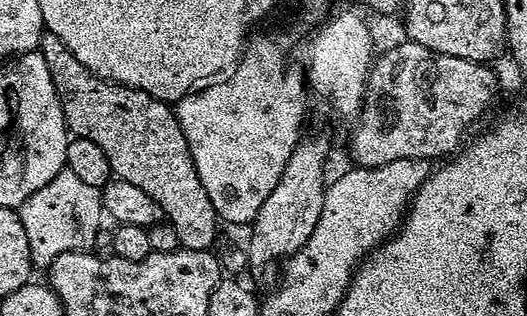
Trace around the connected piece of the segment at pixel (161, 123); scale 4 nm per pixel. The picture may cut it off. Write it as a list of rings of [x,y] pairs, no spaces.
[[[43,31],[40,51],[44,54],[44,62],[48,62],[48,74],[52,74],[52,86],[56,86],[67,129],[74,136],[83,136],[96,142],[96,146],[104,150],[104,158],[108,158],[111,173],[117,179],[132,182],[132,186],[140,186],[140,190],[144,190],[144,194],[148,194],[148,198],[158,204],[163,217],[176,230],[181,247],[201,252],[213,249],[216,244],[214,235],[218,232],[218,226],[220,227],[220,219],[204,186],[200,186],[200,174],[196,174],[184,130],[180,130],[180,122],[176,122],[173,107],[167,101],[157,100],[147,92],[100,78],[95,72],[76,62],[68,46],[64,46],[64,42],[56,38],[56,34]]]

